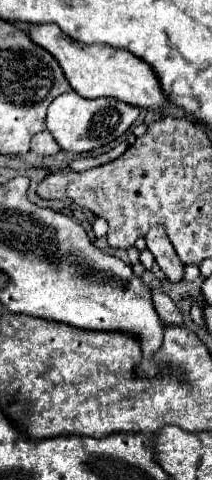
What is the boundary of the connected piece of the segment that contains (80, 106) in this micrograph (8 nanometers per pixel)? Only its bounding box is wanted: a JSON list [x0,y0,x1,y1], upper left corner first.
[47,90,139,154]

